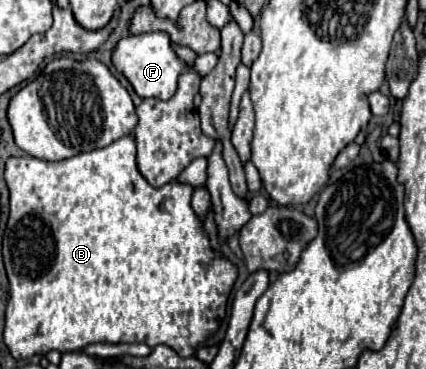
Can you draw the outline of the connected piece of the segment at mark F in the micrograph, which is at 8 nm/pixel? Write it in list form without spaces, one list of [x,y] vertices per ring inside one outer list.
[[[163,31],[155,33],[141,33],[141,35],[129,35],[121,39],[113,51],[113,63],[117,71],[121,71],[139,97],[157,97],[157,99],[169,99],[177,91],[177,79],[187,67],[183,59],[177,57],[175,49],[171,47],[171,37]]]

